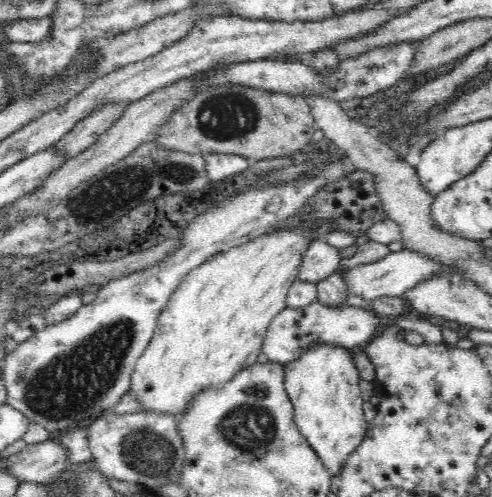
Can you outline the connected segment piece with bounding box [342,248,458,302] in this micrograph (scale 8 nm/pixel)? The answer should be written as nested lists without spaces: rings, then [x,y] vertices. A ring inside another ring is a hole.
[[[404,248],[402,251],[392,251],[380,260],[352,267],[346,271],[342,278],[344,278],[344,283],[348,287],[348,294],[361,296],[369,302],[381,296],[401,297],[404,292],[408,292],[414,286],[418,286],[422,280],[440,276],[440,274],[448,274],[448,272],[458,273],[458,267],[442,265],[436,259],[428,257],[428,255]]]

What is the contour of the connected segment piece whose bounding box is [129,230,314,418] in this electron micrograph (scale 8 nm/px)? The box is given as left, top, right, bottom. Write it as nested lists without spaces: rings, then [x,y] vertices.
[[[296,230],[259,231],[224,248],[186,273],[159,312],[155,333],[134,364],[129,392],[140,400],[142,410],[174,414],[179,418],[190,408],[190,402],[198,392],[233,380],[238,372],[256,364],[268,327],[272,319],[287,307],[288,289],[297,279],[303,252],[312,242],[314,238],[311,233]]]

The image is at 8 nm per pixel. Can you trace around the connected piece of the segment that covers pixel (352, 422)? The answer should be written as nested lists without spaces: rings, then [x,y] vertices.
[[[318,344],[284,365],[284,382],[293,404],[295,424],[332,477],[338,476],[347,456],[364,440],[369,425],[362,411],[365,400],[353,356],[353,350]]]

